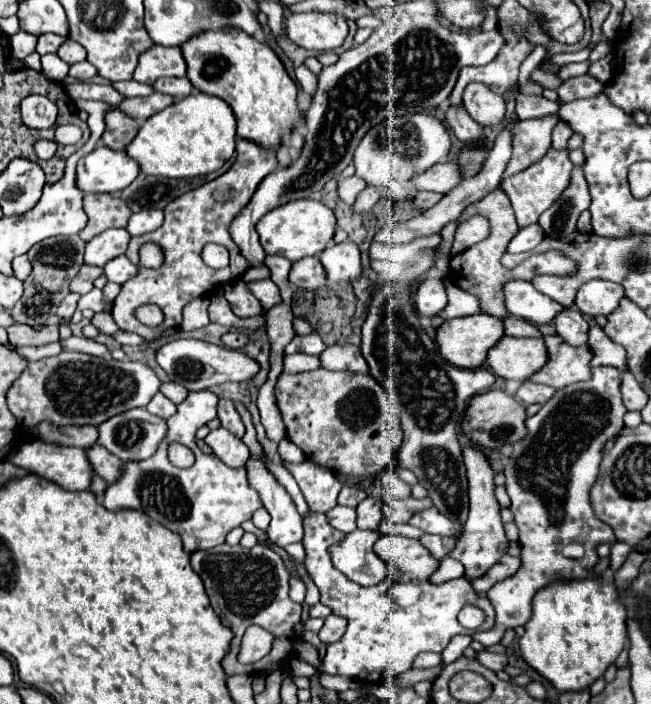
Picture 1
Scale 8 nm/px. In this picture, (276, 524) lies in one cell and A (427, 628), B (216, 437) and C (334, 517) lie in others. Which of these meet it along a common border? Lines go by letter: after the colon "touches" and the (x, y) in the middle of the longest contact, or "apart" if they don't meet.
A: touches (303, 529)
B: touches (246, 460)
C: apart

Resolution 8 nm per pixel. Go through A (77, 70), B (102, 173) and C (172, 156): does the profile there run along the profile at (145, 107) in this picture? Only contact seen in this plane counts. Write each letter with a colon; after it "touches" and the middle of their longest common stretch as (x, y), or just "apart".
A: apart
B: apart
C: touches (160, 111)

